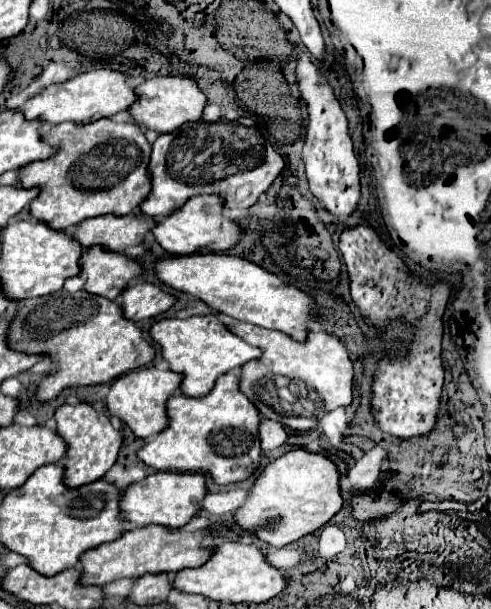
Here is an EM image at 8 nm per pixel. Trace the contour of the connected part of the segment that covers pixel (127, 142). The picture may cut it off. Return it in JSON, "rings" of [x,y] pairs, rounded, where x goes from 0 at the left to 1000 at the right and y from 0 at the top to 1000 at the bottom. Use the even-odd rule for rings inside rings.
{"rings":[[[222,194],[193,197],[189,204],[116,204],[84,213],[84,230],[120,243],[116,253],[35,279],[43,309],[79,309],[79,322],[59,335],[67,361],[108,378],[141,378],[149,368],[177,358],[267,351],[303,319],[295,269],[303,269],[308,240],[279,204],[226,200]],[[161,269],[165,296],[153,289]]]}

